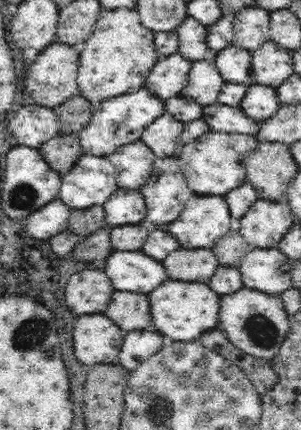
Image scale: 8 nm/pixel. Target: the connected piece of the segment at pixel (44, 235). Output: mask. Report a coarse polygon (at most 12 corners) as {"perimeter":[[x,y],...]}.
{"perimeter":[[58,196],[23,222],[26,235],[49,239],[68,229],[71,208]]}

